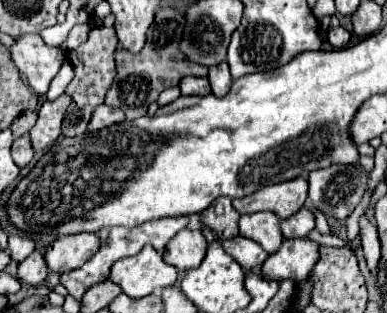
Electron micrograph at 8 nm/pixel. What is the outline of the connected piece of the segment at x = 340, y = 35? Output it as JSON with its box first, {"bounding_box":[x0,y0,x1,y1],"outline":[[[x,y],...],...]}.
{"bounding_box":[328,27,350,49],"outline":[[[336,27],[336,29],[328,29],[328,43],[336,49],[346,47],[350,43],[350,31],[346,31],[344,27]]]}

